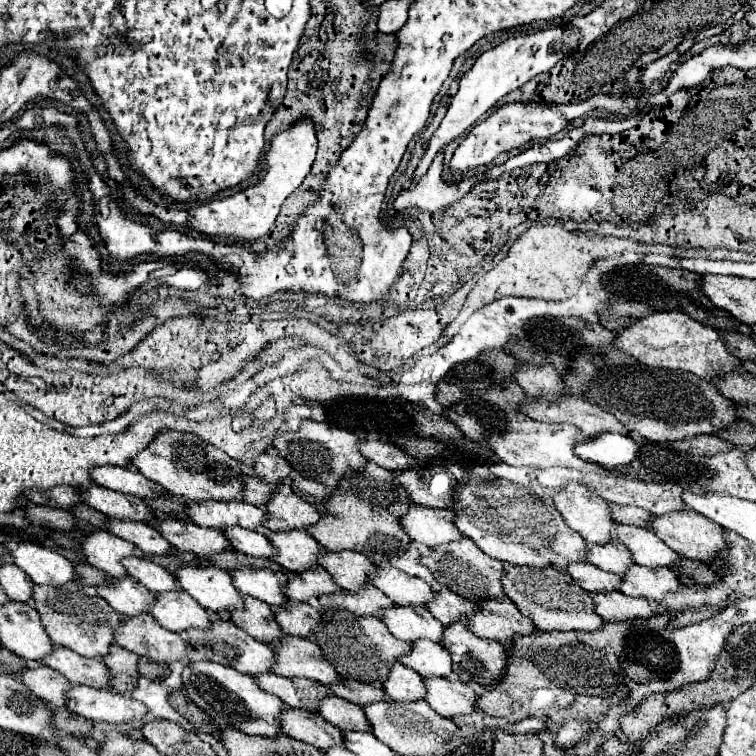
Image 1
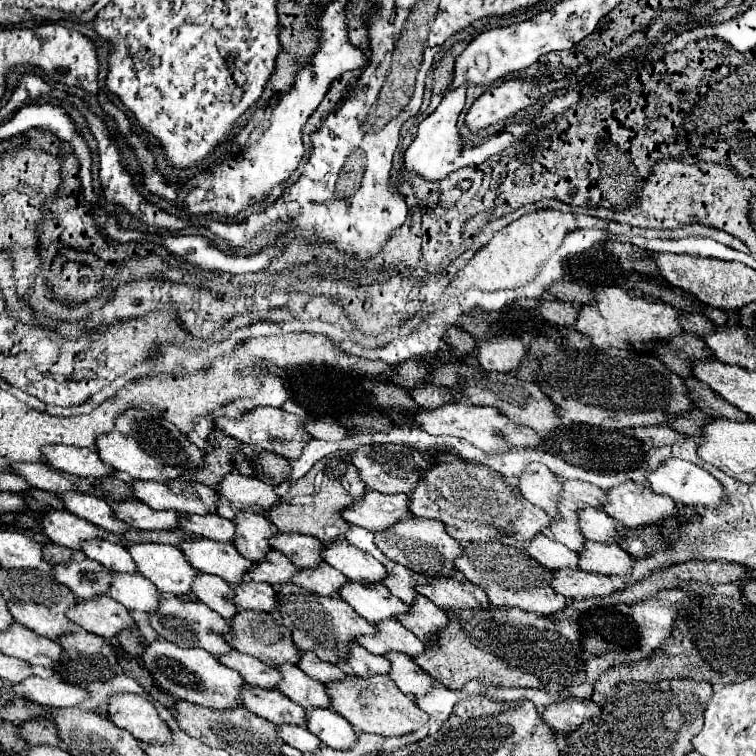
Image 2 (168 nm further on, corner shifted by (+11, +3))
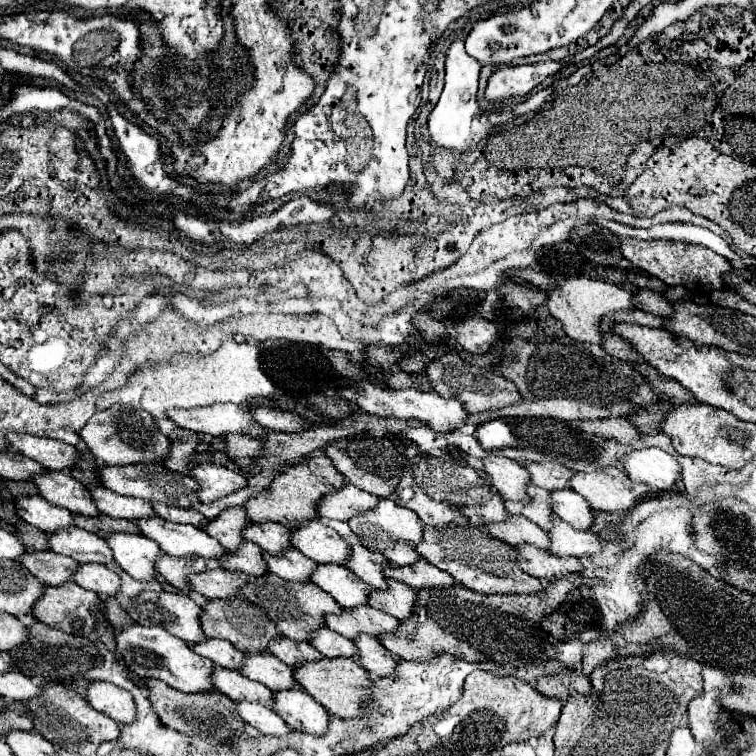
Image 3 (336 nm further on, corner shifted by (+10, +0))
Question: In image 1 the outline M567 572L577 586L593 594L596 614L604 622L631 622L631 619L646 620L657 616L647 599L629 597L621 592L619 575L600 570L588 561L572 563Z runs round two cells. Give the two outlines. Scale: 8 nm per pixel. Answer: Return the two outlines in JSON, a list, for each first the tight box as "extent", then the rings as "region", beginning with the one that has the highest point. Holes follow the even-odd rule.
[{"extent":[568,563,622,594],"region":[[[572,563],[568,566],[568,574],[573,582],[589,594],[607,594],[612,591],[621,592],[622,581],[619,575],[613,575],[596,568],[592,563]]]},{"extent":[593,591,657,623],"region":[[[619,591],[593,594],[596,614],[607,623],[631,622],[631,619],[651,619],[657,616],[647,599],[629,597]]]}]

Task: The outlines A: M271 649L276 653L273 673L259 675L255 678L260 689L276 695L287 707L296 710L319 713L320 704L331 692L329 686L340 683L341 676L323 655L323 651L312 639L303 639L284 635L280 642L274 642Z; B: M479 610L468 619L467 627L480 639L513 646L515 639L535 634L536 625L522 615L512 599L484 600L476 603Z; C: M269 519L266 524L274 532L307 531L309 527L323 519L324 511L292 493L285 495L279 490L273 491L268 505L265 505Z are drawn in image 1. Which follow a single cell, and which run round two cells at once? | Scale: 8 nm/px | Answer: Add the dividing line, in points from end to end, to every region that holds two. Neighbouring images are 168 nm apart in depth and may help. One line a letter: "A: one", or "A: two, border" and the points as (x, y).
A: two, border (273, 672), (288, 678), (309, 678), (328, 686)
B: one
C: one

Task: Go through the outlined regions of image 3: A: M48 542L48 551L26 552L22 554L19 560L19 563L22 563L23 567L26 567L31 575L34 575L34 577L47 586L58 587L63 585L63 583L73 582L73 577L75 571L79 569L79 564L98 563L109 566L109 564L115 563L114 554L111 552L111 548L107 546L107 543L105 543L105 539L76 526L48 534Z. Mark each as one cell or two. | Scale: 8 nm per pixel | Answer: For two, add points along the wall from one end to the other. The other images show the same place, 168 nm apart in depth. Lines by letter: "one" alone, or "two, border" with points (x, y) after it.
A: two, border (49, 550), (70, 556), (78, 564)

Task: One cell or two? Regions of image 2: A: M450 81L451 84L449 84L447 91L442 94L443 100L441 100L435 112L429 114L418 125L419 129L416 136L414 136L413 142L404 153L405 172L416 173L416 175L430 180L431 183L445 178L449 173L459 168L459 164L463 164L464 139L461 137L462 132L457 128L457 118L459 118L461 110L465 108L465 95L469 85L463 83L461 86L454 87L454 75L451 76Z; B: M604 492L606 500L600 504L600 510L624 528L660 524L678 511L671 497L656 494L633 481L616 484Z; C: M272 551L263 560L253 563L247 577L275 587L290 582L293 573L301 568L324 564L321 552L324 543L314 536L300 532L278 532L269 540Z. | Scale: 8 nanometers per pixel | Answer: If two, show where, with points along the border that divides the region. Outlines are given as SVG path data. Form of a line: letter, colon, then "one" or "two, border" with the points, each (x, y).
A: one
B: one
C: two, border (272, 549), (281, 551), (299, 569)

